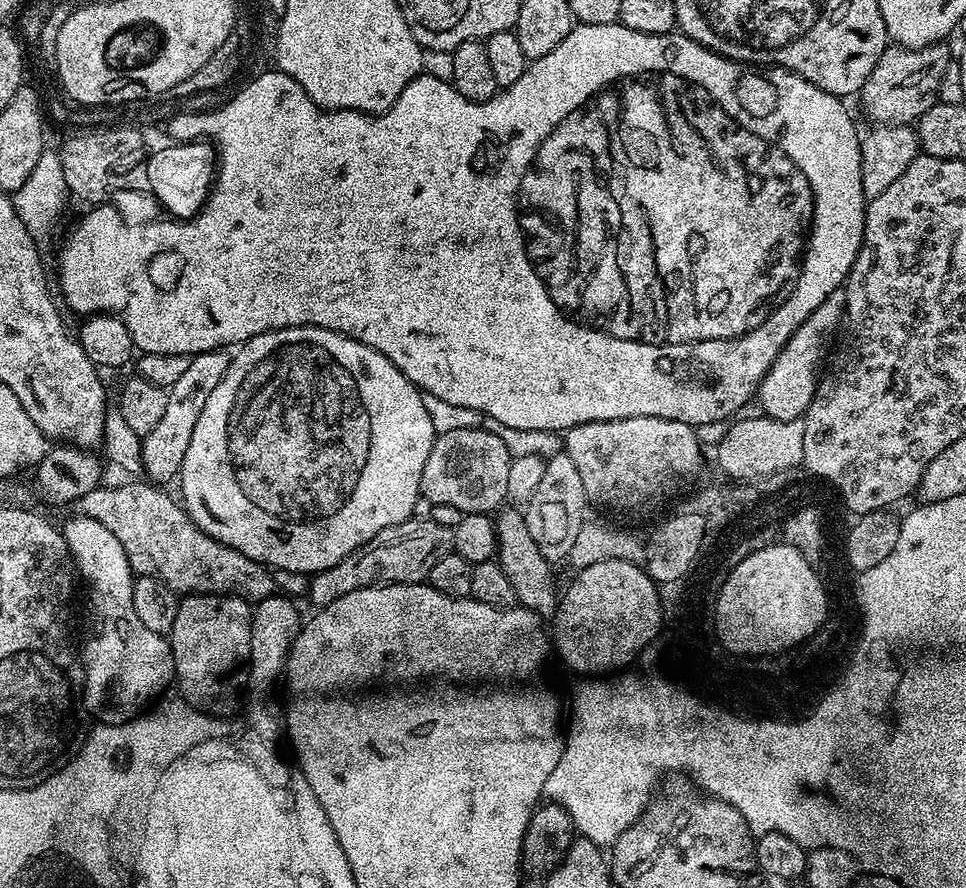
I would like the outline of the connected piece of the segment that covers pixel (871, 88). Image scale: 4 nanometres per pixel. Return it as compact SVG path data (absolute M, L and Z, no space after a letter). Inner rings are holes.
M945 43L931 44L924 48L903 48L890 44L884 49L882 58L874 66L870 78L858 93L863 110L877 125L911 125L933 103L934 93L950 64L950 52Z

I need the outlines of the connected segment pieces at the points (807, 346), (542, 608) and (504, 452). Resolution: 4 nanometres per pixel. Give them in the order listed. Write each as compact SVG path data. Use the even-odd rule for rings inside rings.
M837 290L829 294L822 306L818 306L818 310L814 310L814 314L810 314L810 318L802 322L802 326L798 326L798 330L788 339L778 358L774 358L770 370L760 380L758 401L760 400L761 406L764 407L764 416L792 420L802 417L807 412L816 393L818 377L822 372L820 363L828 352L828 343L837 339L845 320L846 296L843 291Z
M504 506L495 513L495 555L502 570L506 570L506 578L514 585L517 601L541 618L551 617L558 603L558 588L556 592L555 582L548 577L548 560L539 542L532 537L523 514L516 508L519 507Z
M452 428L449 432L441 431L436 437L434 446L430 450L430 458L426 458L426 466L422 470L422 482L420 491L423 499L432 504L443 504L444 496L456 496L455 507L467 510L469 513L492 514L508 500L508 483L510 482L510 466L512 465L513 453L508 452L508 444L496 432L487 432L484 428ZM452 460L469 460L472 463L472 472L452 464Z

